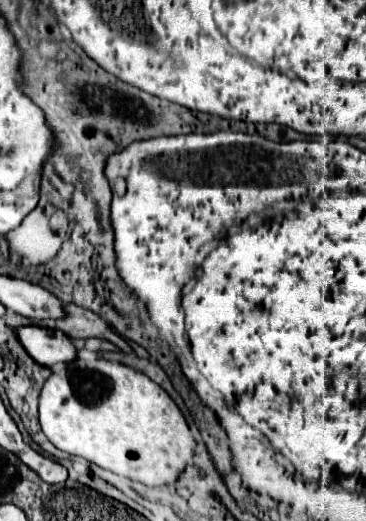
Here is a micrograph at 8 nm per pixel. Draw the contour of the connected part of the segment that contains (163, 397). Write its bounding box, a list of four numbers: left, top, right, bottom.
[40,361,196,487]

